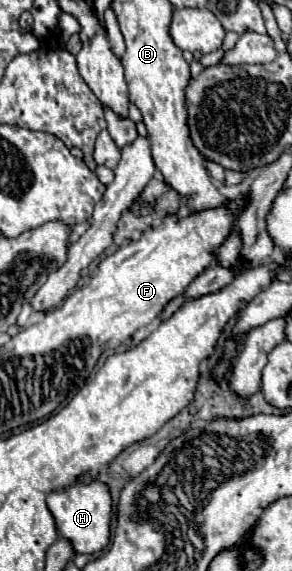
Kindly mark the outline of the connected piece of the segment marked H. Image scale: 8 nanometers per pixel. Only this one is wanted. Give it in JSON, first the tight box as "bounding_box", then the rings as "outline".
{"bounding_box":[46,479,112,553],"outline":[[[78,479],[68,489],[50,493],[46,503],[50,513],[54,515],[60,537],[70,539],[76,553],[98,553],[108,545],[112,525],[112,495],[106,483],[102,483],[100,479],[92,479],[90,483]]]}

